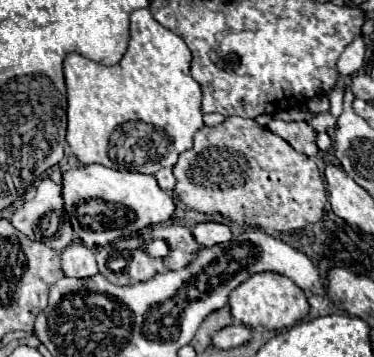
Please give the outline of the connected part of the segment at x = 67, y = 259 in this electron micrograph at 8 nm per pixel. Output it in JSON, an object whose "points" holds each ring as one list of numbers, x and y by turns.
{"points":[[71,243,63,255,61,255,61,267,63,273,67,277,77,277,77,279,87,279,97,275,97,263,95,263,95,255,91,253,91,249,87,249,85,245,75,245]]}

